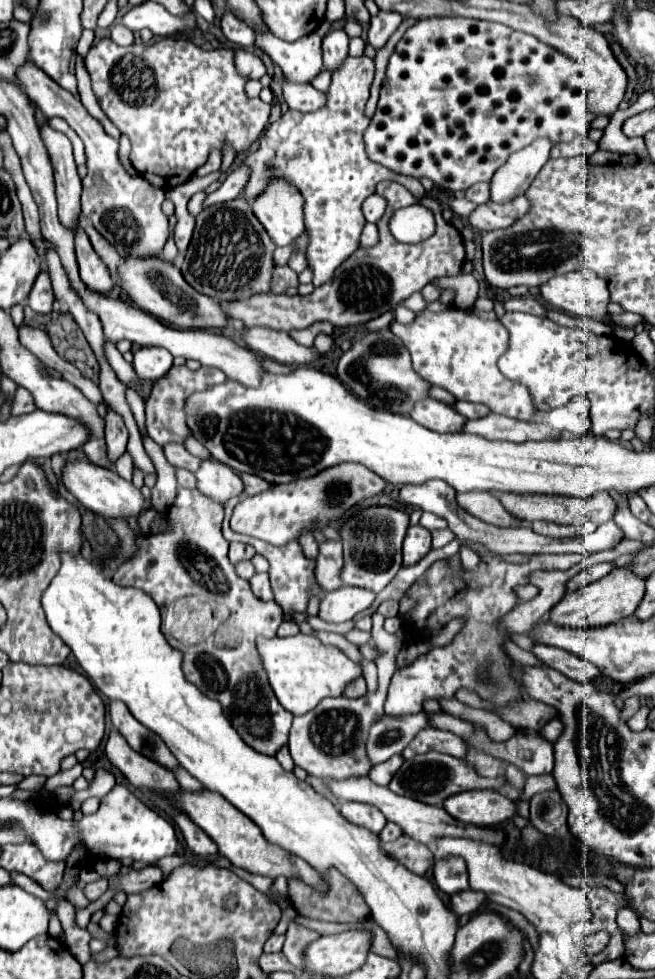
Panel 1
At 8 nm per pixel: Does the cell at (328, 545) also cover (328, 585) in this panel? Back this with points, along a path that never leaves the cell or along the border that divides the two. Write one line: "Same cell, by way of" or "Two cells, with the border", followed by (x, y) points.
Same cell, by way of (338, 562)

